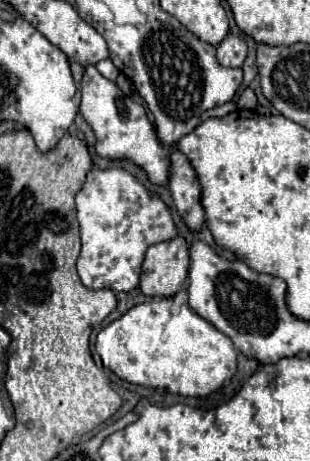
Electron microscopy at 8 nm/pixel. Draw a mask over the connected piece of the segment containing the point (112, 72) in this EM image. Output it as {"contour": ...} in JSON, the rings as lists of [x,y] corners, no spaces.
{"contour":[[[109,58],[98,62],[96,68],[101,75],[114,82],[119,75],[118,69]]]}

